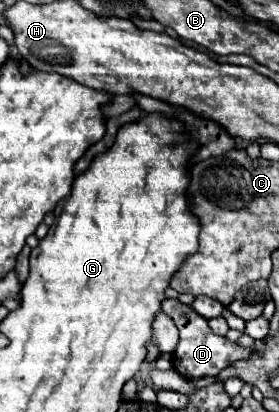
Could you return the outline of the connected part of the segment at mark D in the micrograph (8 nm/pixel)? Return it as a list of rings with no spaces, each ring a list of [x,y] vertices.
[[[164,299],[162,311],[168,313],[174,319],[176,327],[180,329],[180,343],[174,351],[172,363],[174,363],[174,369],[182,377],[216,377],[222,369],[230,367],[238,359],[244,359],[252,353],[248,349],[242,349],[236,343],[230,343],[226,337],[214,335],[208,329],[208,321],[204,317],[200,317],[198,313],[194,313],[194,309],[190,305],[182,305],[178,299]]]

